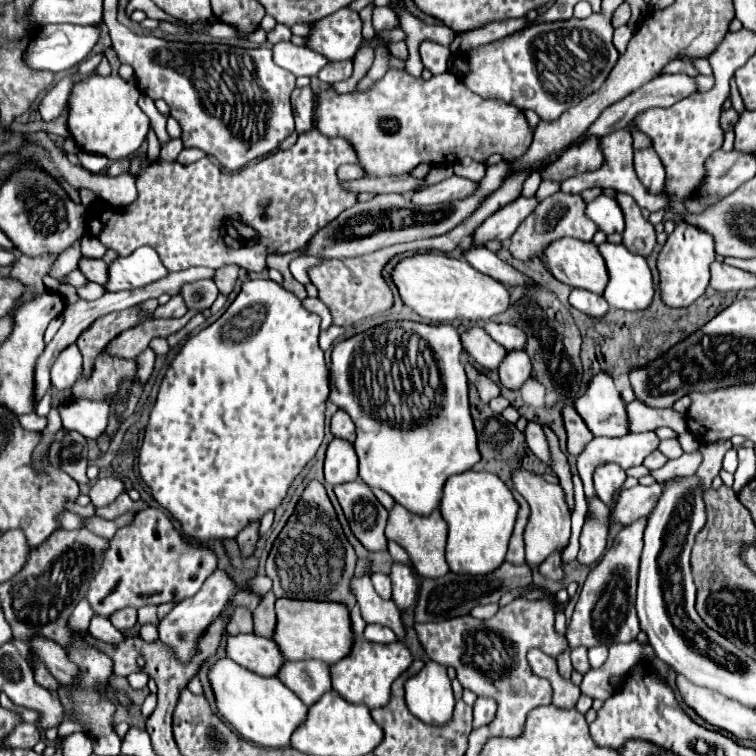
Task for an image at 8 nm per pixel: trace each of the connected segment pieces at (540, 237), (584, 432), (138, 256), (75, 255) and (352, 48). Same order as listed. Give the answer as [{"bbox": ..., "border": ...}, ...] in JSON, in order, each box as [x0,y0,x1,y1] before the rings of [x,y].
[{"bbox":[510,192,596,260],"border":[[[556,192],[552,196],[548,196],[546,200],[542,200],[536,210],[524,220],[520,222],[518,230],[512,234],[510,238],[510,252],[514,258],[518,260],[530,260],[534,256],[542,256],[546,246],[558,238],[564,236],[572,236],[572,238],[592,238],[596,234],[596,224],[592,220],[586,218],[584,214],[584,200],[580,194],[564,194],[564,192]]]},{"bbox":[562,402,594,456],"border":[[[568,402],[568,404],[562,406],[562,420],[564,420],[566,436],[568,436],[566,448],[568,448],[570,454],[578,456],[594,436],[592,436],[592,432],[588,430],[588,426],[584,424],[584,420],[576,414],[572,402]]]},{"bbox":[104,246,168,292],"border":[[[148,246],[138,248],[130,256],[114,258],[108,264],[108,282],[104,284],[106,292],[120,292],[120,290],[134,290],[146,284],[152,284],[164,278],[168,270],[156,256],[156,252]]]},{"bbox":[50,240,82,278],"border":[[[76,240],[76,244],[74,244],[72,248],[66,248],[66,250],[58,256],[58,260],[56,260],[56,264],[54,264],[50,276],[54,276],[54,278],[64,278],[68,272],[72,272],[72,270],[78,268],[80,256],[82,256],[82,254],[80,254],[80,240]]]},{"bbox":[306,10,362,62],"border":[[[338,10],[316,24],[306,36],[306,46],[330,62],[352,60],[362,42],[362,20],[354,10]]]}]

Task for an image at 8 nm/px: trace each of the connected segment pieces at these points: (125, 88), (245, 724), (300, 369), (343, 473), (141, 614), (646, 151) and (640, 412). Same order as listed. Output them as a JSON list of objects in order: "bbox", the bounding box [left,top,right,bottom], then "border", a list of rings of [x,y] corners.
[{"bbox":[68,74,150,160],"border":[[[88,74],[74,84],[70,94],[70,116],[68,130],[80,150],[88,154],[106,156],[108,160],[130,158],[146,140],[150,118],[138,108],[140,92],[136,84],[124,82],[120,76],[96,76]]]},{"bbox":[208,658,308,748],"border":[[[220,658],[208,672],[208,680],[216,698],[216,710],[244,740],[266,748],[290,746],[292,732],[304,722],[308,708],[302,700],[286,688],[278,678],[256,676],[240,668],[228,658]]]},{"bbox":[138,280,330,544],"border":[[[248,280],[242,284],[240,294],[228,306],[228,310],[212,324],[202,328],[200,332],[192,334],[186,344],[180,348],[176,358],[172,360],[166,376],[160,384],[156,402],[150,410],[150,418],[144,430],[144,440],[138,452],[138,472],[144,484],[150,488],[154,500],[170,512],[174,520],[180,522],[182,532],[196,540],[198,544],[208,544],[214,540],[234,540],[240,530],[244,530],[252,522],[260,522],[266,512],[274,512],[286,498],[290,484],[294,478],[304,470],[304,466],[314,458],[318,452],[322,438],[324,438],[324,410],[326,398],[330,392],[328,386],[328,366],[324,360],[324,352],[318,346],[318,332],[320,332],[320,316],[302,308],[300,300],[284,290],[280,284],[272,280]]]},{"bbox":[324,438,358,486],"border":[[[334,438],[328,446],[324,462],[326,482],[332,486],[342,482],[354,482],[358,478],[356,468],[358,468],[358,456],[354,452],[354,446],[346,440]]]},{"bbox":[138,606,158,624],"border":[[[144,606],[144,608],[138,608],[138,624],[146,624],[146,622],[158,624],[156,606]]]},{"bbox":[634,148,664,192],"border":[[[642,148],[634,150],[634,170],[640,178],[640,182],[650,192],[662,192],[664,188],[664,166],[660,158],[656,156],[654,148]]]},{"bbox":[626,400,684,434],"border":[[[638,400],[628,402],[626,408],[628,408],[628,426],[634,434],[656,430],[660,426],[668,426],[678,434],[684,430],[684,414],[672,408],[650,408],[646,404],[640,404]]]}]

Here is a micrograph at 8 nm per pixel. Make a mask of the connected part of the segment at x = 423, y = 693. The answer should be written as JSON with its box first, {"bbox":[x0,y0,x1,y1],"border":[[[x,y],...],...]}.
{"bbox":[406,662,454,726],"border":[[[426,662],[424,668],[406,680],[406,706],[424,724],[442,726],[452,718],[454,696],[446,666],[438,662]]]}

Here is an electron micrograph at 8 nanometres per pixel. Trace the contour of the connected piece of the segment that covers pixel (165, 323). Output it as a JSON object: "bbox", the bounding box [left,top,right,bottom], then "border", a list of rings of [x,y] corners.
{"bbox":[106,310,198,358],"border":[[[190,310],[186,312],[182,318],[170,318],[170,320],[150,320],[150,322],[144,322],[142,326],[134,326],[134,328],[128,328],[124,330],[122,334],[118,334],[108,346],[106,346],[106,352],[110,356],[116,356],[116,358],[136,358],[140,352],[144,352],[148,348],[148,342],[154,338],[154,336],[170,336],[174,332],[178,332],[198,310]]]}

